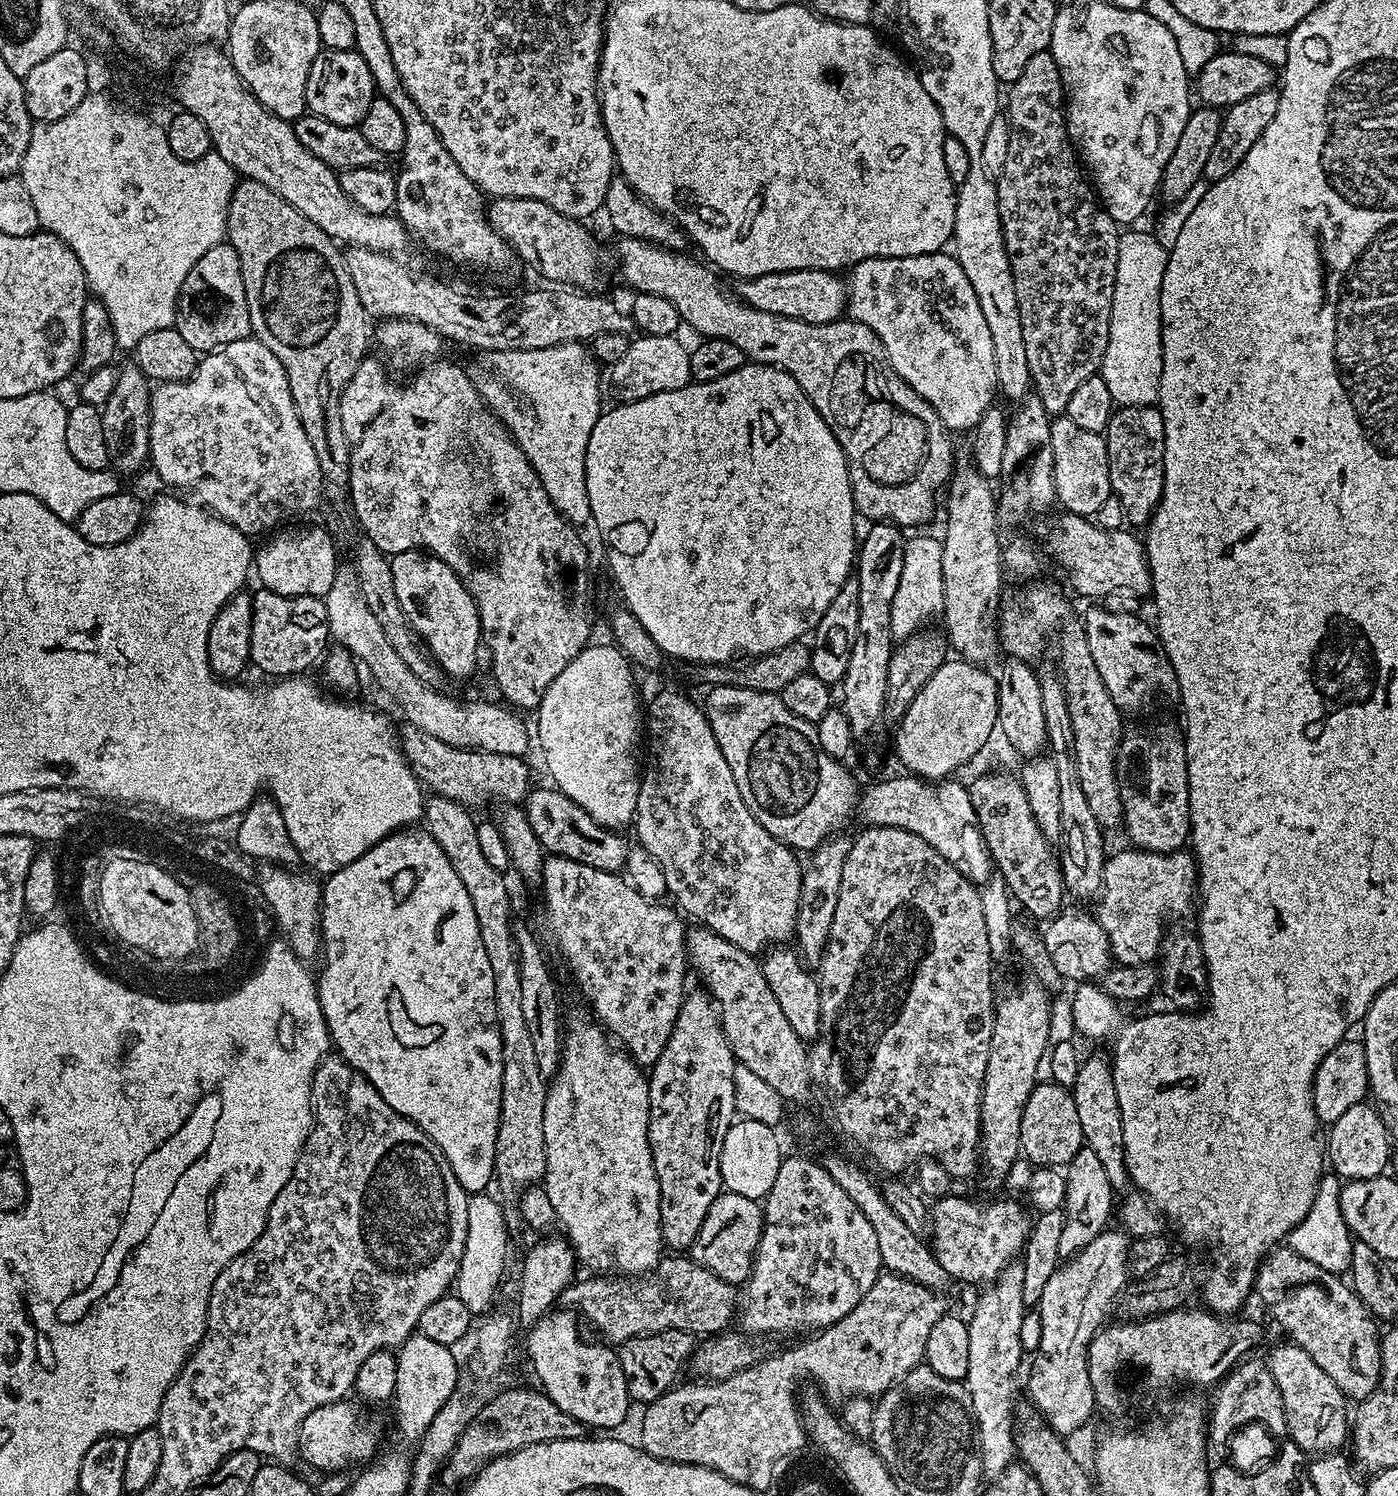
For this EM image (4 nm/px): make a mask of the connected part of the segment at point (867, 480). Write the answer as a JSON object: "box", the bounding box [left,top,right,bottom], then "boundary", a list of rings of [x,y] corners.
{"box":[616,236,954,530],"boundary":[[[629,236],[619,241],[616,256],[620,259],[620,272],[626,283],[636,292],[658,294],[670,298],[678,310],[681,321],[704,338],[722,338],[734,342],[749,361],[769,364],[790,373],[794,382],[802,386],[806,398],[822,414],[822,418],[835,434],[848,459],[848,473],[852,483],[852,497],[856,511],[868,522],[899,524],[909,530],[915,524],[924,524],[936,508],[936,495],[952,479],[954,447],[948,427],[938,418],[934,406],[926,402],[908,383],[892,369],[882,342],[870,330],[851,318],[831,320],[829,324],[808,324],[793,316],[770,314],[766,310],[751,308],[739,295],[731,296],[720,285],[721,277],[707,263],[691,260],[678,250],[661,248],[659,244],[645,244]]]}

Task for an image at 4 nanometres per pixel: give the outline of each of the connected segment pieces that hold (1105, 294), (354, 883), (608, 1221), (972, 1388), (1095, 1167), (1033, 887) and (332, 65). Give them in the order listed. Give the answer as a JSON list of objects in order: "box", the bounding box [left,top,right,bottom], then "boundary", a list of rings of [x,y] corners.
[{"box":[996,51,1121,418],"boundary":[[[1051,51],[1034,54],[1034,58],[1026,62],[1022,78],[1011,84],[1006,92],[1009,149],[1006,164],[996,180],[998,214],[1010,270],[1014,274],[1014,294],[1018,294],[1022,338],[1026,338],[1026,362],[1032,375],[1031,387],[1052,418],[1064,413],[1066,402],[1070,402],[1074,390],[1078,390],[1086,378],[1099,373],[1110,334],[1110,306],[1114,298],[1114,274],[1118,270],[1121,233],[1078,163],[1078,153],[1068,139],[1066,112],[1062,107],[1065,100],[1058,62],[1054,62]]]},{"box":[316,826,504,1190],"boundary":[[[408,826],[399,832],[390,833],[386,839],[380,840],[373,848],[366,850],[366,854],[362,854],[354,862],[342,866],[336,872],[331,873],[325,880],[328,881],[323,881],[320,893],[320,939],[322,941],[322,961],[324,960],[324,965],[320,968],[320,976],[318,972],[316,993],[320,999],[322,1014],[326,1020],[331,1043],[339,1056],[354,1070],[361,1072],[372,1083],[374,1090],[378,1090],[378,1094],[382,1094],[382,1098],[386,1098],[386,1102],[392,1109],[398,1114],[405,1116],[410,1122],[418,1125],[440,1147],[446,1162],[450,1162],[450,1170],[454,1170],[454,1178],[458,1178],[458,1182],[463,1188],[472,1190],[472,1187],[476,1184],[476,1156],[491,1157],[496,1151],[496,1131],[500,1125],[500,1111],[502,1110],[502,1068],[504,1062],[502,1060],[500,1023],[496,1020],[494,973],[490,970],[490,958],[486,958],[486,949],[482,946],[482,934],[478,934],[478,918],[474,914],[474,906],[470,903],[470,894],[466,894],[466,886],[462,886],[462,878],[458,878],[454,866],[450,866],[450,858],[446,858],[446,854],[442,854],[442,846],[438,846],[435,838],[420,826]]]},{"box":[542,1011,666,1274],"boundary":[[[587,1011],[577,1016],[567,1017],[564,1034],[564,1049],[560,1055],[560,1068],[551,1077],[546,1094],[546,1110],[542,1114],[542,1138],[546,1142],[546,1170],[542,1187],[546,1190],[546,1198],[550,1198],[550,1206],[554,1206],[557,1221],[564,1223],[571,1250],[581,1265],[592,1268],[596,1274],[643,1274],[651,1272],[661,1260],[666,1245],[663,1238],[662,1222],[659,1214],[659,1182],[655,1173],[654,1158],[651,1156],[650,1138],[648,1137],[648,1119],[650,1118],[650,1098],[648,1097],[648,1076],[645,1069],[637,1064],[623,1047],[617,1046],[610,1039],[609,1033]]]},{"box":[964,1262,1026,1478],"boundary":[[[1020,1262],[1006,1265],[981,1291],[985,1292],[977,1298],[972,1317],[966,1320],[970,1334],[970,1370],[966,1370],[964,1380],[972,1403],[972,1419],[976,1422],[983,1475],[988,1478],[1002,1474],[1013,1463],[1016,1451],[1012,1403],[1016,1400],[1016,1371],[1024,1356],[1024,1348],[1020,1345],[1026,1311],[1022,1298],[1023,1269]]]},{"box":[1058,1146,1114,1258],"boundary":[[[1083,1146],[1063,1169],[1066,1178],[1066,1198],[1064,1199],[1064,1225],[1062,1238],[1058,1238],[1058,1254],[1062,1258],[1075,1256],[1082,1251],[1098,1234],[1109,1227],[1114,1216],[1114,1193],[1106,1178],[1106,1169],[1101,1160],[1094,1155],[1094,1150]]]},{"box":[970,772,1066,922],"boundary":[[[988,772],[970,784],[972,805],[976,822],[984,833],[984,841],[995,867],[1004,876],[1009,893],[1015,903],[1021,904],[1041,922],[1047,921],[1061,911],[1060,903],[1066,899],[1063,878],[1057,853],[1051,852],[1049,841],[1040,833],[1024,785],[1014,782],[1000,772]]]},{"box":[304,48,377,127],"boundary":[[[324,48],[314,58],[314,66],[310,66],[310,78],[306,78],[306,94],[304,102],[307,111],[318,118],[326,118],[326,122],[338,122],[338,126],[357,127],[366,118],[366,110],[370,110],[370,102],[377,99],[376,83],[372,77],[370,66],[362,58],[362,54],[351,48],[334,50]]]}]

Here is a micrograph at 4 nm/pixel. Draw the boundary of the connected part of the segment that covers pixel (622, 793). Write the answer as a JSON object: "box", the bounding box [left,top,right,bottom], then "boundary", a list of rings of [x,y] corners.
{"box":[534,643,642,830],"boundary":[[[593,643],[572,659],[570,666],[550,682],[538,709],[540,717],[534,732],[540,735],[540,748],[544,751],[544,764],[552,775],[551,783],[570,799],[582,806],[594,822],[604,828],[624,830],[636,819],[640,793],[641,765],[636,764],[632,751],[640,736],[642,740],[642,700],[636,697],[636,680],[632,677],[633,665],[619,648],[611,643]]]}

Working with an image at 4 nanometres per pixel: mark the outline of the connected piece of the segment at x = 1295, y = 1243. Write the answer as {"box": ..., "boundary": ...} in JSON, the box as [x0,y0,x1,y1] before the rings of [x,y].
{"box":[1286,1172,1354,1275],"boundary":[[[1326,1172],[1320,1177],[1318,1190],[1315,1191],[1314,1203],[1306,1218],[1292,1228],[1286,1238],[1287,1245],[1302,1258],[1320,1266],[1322,1270],[1336,1275],[1347,1273],[1352,1267],[1354,1238],[1342,1218],[1341,1190],[1343,1183],[1333,1172]]]}

